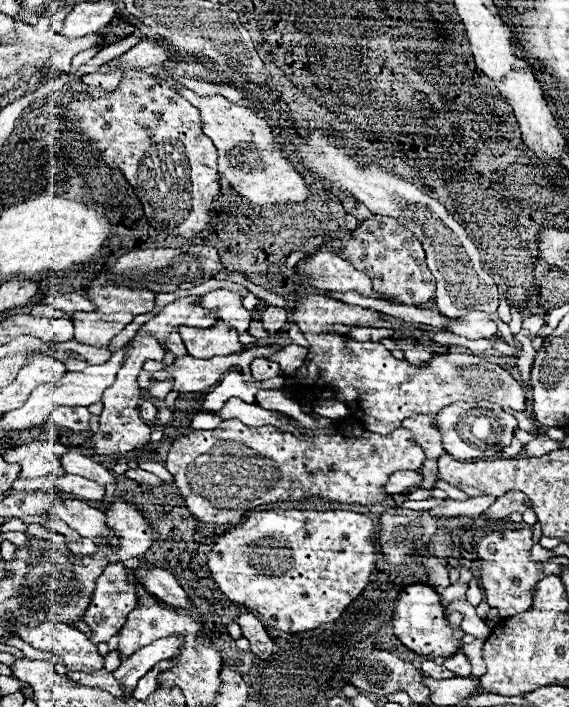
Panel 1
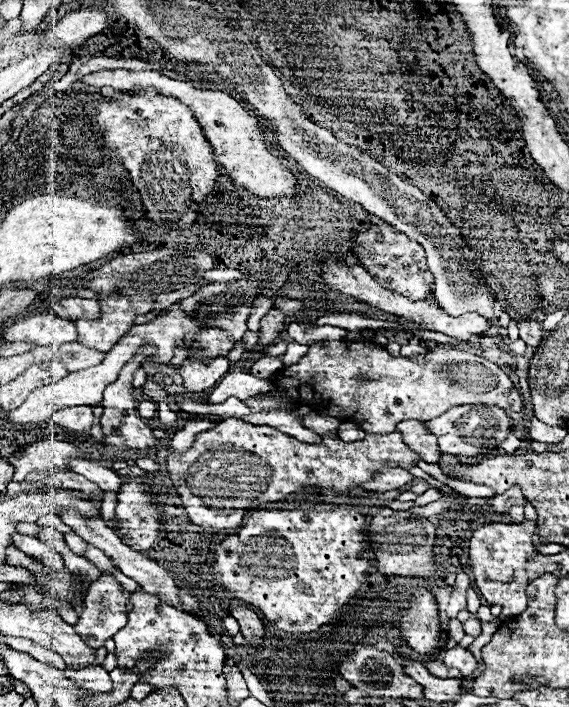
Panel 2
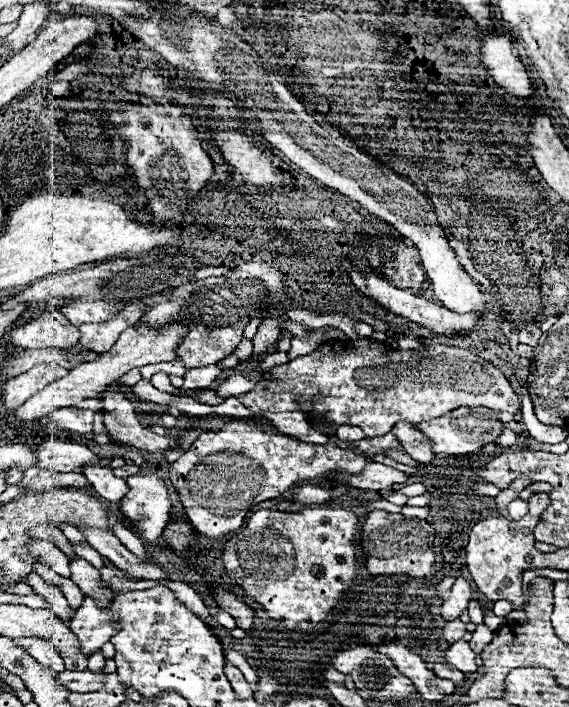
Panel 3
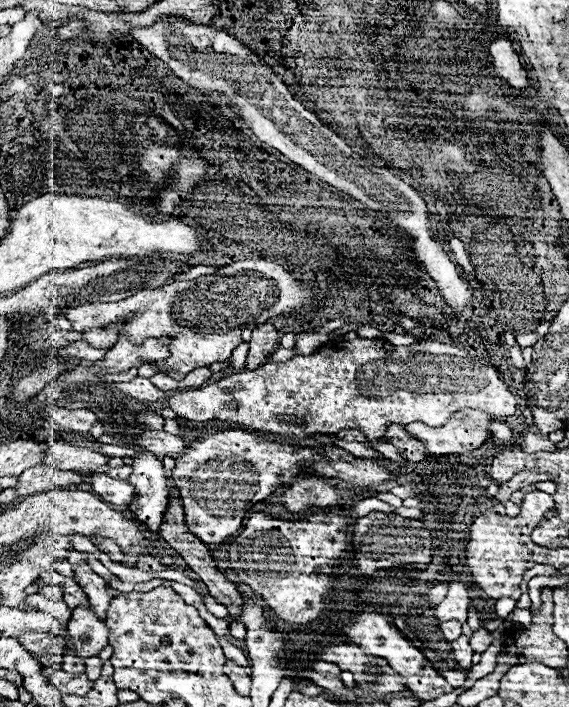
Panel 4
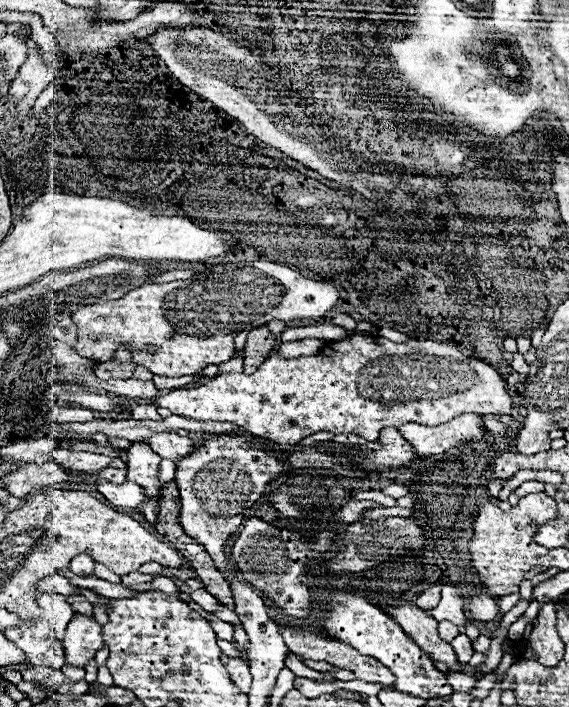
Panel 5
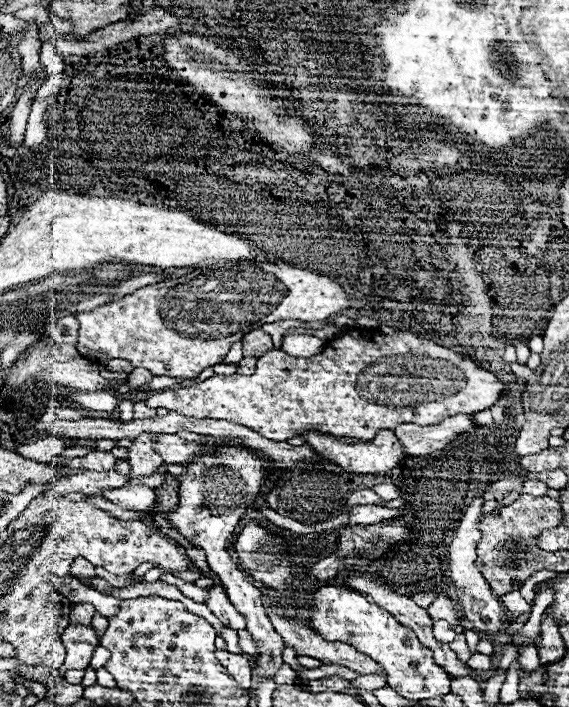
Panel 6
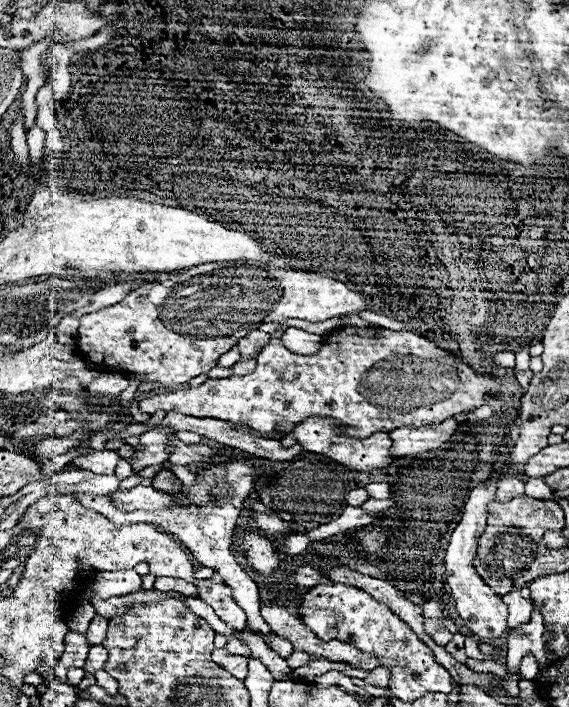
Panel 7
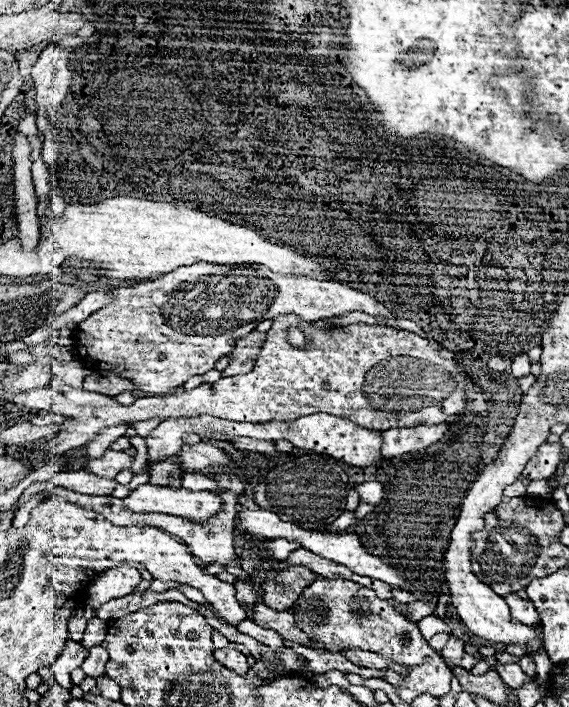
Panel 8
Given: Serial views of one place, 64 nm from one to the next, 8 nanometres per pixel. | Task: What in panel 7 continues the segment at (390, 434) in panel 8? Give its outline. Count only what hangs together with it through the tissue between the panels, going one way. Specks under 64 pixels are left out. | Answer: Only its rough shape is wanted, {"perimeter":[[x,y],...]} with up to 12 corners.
{"perimeter":[[462,422],[402,426],[390,432],[394,456],[440,448]]}

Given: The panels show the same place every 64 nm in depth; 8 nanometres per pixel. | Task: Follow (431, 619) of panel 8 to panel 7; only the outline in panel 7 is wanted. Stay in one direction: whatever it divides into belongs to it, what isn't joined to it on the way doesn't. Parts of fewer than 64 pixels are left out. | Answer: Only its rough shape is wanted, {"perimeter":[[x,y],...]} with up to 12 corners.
{"perimeter":[[426,619],[424,630],[432,636],[439,629],[452,634],[458,632],[450,620]]}

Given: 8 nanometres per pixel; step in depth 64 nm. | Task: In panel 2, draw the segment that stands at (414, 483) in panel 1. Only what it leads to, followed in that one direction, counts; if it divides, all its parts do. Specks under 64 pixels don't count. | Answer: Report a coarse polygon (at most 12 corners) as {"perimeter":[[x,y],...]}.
{"perimeter":[[382,468],[364,484],[372,492],[400,490],[414,482],[404,468]]}

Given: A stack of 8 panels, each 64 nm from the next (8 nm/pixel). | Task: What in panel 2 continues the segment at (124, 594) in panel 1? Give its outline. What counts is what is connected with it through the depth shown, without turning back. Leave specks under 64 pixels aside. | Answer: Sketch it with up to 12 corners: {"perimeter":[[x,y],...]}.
{"perimeter":[[110,572],[90,584],[76,632],[100,648],[132,610]]}

